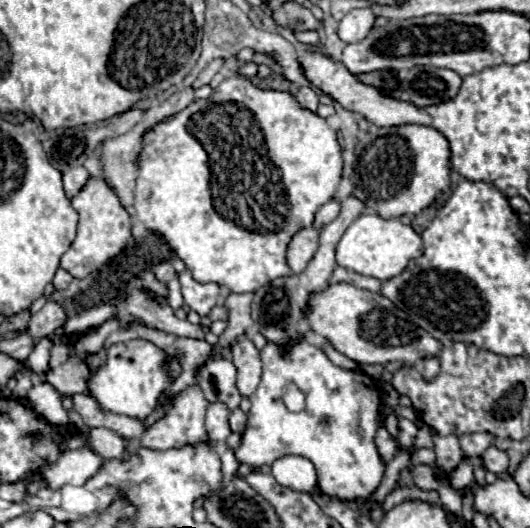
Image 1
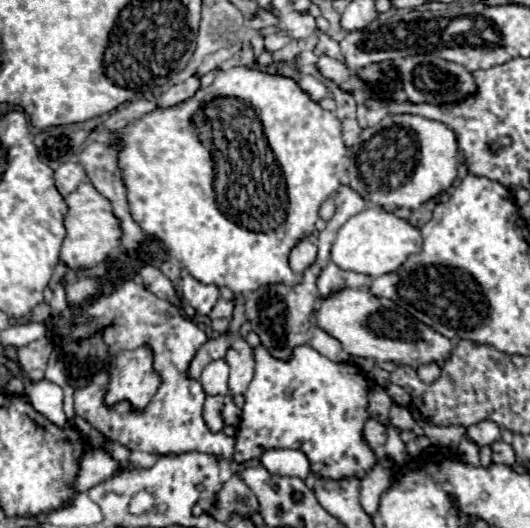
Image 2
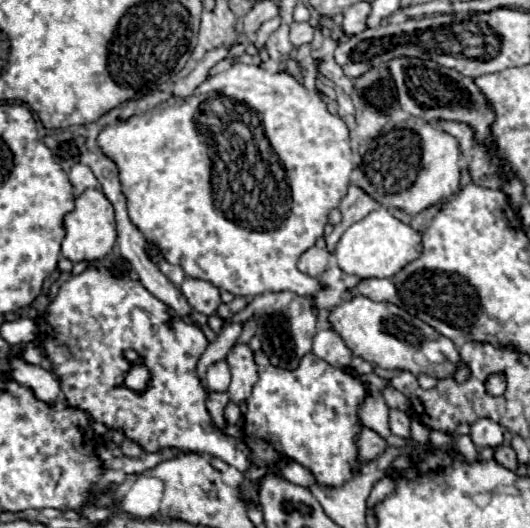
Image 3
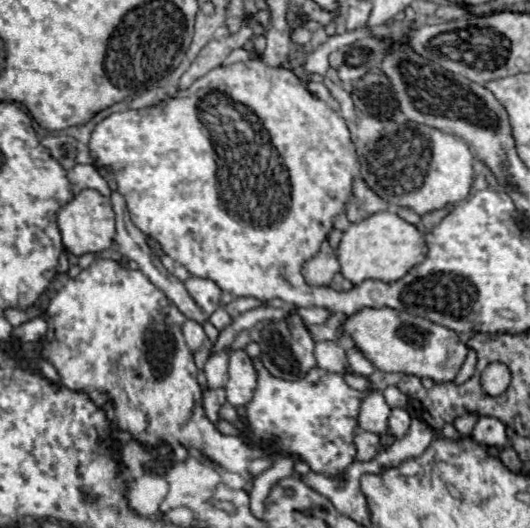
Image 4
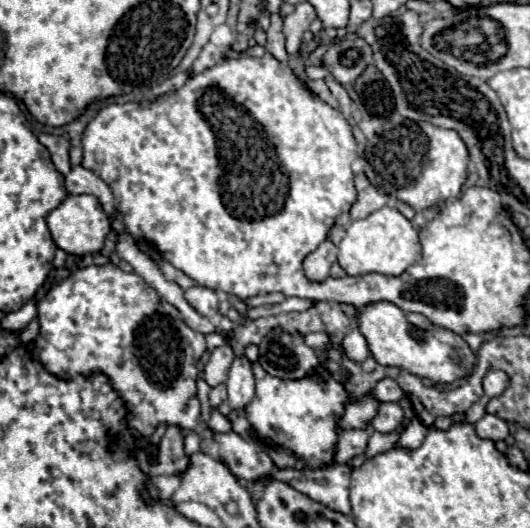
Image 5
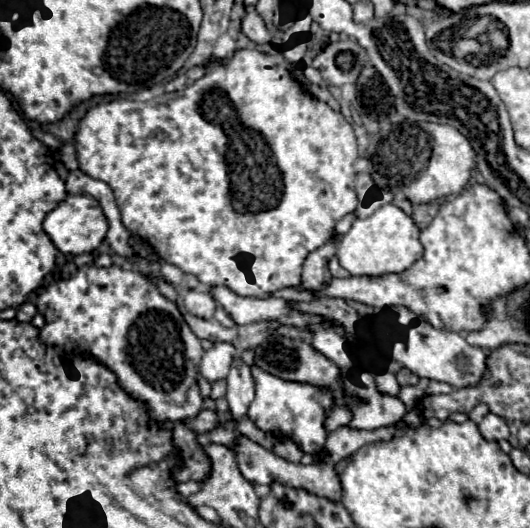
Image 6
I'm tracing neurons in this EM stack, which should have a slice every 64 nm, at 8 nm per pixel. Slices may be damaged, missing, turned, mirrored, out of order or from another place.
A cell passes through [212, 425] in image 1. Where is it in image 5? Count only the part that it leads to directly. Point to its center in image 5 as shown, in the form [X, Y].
[219, 393]

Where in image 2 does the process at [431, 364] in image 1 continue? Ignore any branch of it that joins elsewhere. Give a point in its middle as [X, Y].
[428, 373]

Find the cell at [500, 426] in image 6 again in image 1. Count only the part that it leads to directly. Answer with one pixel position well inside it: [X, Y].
[473, 445]

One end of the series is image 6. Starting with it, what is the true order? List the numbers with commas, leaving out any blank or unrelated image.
6, 5, 4, 3, 2, 1

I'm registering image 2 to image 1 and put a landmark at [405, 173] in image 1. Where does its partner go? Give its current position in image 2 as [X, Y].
[404, 167]

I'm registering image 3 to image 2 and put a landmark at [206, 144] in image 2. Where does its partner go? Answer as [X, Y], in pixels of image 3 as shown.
[204, 145]

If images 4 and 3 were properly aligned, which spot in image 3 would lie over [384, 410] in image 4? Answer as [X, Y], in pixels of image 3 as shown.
[379, 407]

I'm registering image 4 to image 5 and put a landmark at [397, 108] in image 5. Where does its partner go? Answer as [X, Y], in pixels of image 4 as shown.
[400, 111]

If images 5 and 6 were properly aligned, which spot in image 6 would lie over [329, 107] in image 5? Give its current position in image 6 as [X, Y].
[329, 109]

